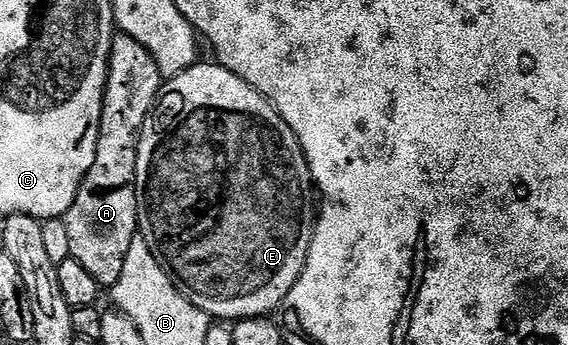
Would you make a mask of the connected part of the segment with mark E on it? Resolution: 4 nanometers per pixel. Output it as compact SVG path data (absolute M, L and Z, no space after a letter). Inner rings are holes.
M197 62L189 70L170 77L155 101L155 110L146 128L139 138L139 157L137 158L137 198L139 199L139 231L138 235L153 250L153 258L169 274L175 289L185 299L193 302L200 310L212 318L223 322L238 322L252 318L263 318L271 311L278 309L289 294L289 290L297 283L307 265L307 255L311 249L311 239L317 223L317 192L313 187L311 171L307 165L305 154L299 145L299 139L293 130L277 114L268 100L257 90L250 88L244 80L237 78L229 70L225 70L218 62L203 64Z

